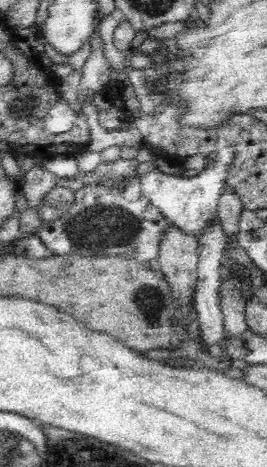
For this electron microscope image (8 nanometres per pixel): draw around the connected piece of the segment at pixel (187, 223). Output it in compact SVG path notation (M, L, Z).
M234 148L220 149L214 157L214 153L208 155L216 162L200 174L192 177L183 175L173 176L164 174L158 169L146 173L140 181L140 188L143 195L170 221L175 229L187 236L193 236L199 241L213 226L218 219L218 205L223 191L225 191L225 171L227 166L233 164L235 154Z

